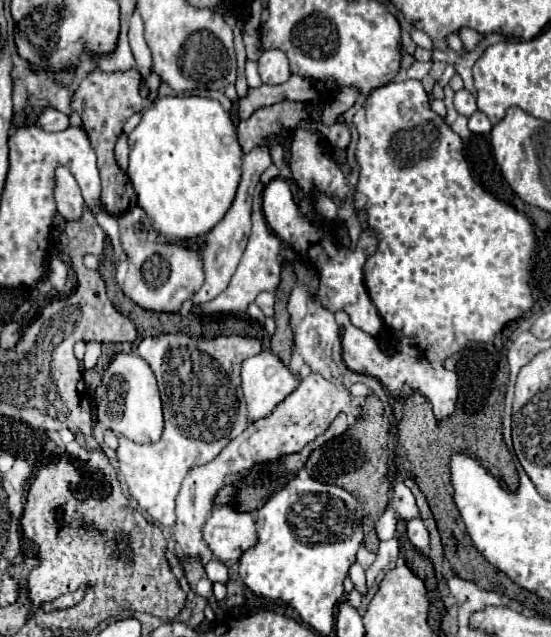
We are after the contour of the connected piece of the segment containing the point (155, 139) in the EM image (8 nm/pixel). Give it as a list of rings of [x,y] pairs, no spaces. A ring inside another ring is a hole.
[[[168,96],[144,110],[142,122],[130,132],[128,176],[138,194],[138,204],[146,212],[150,226],[160,238],[190,240],[208,234],[228,212],[236,196],[242,168],[242,150],[230,114],[218,100],[200,96]]]

